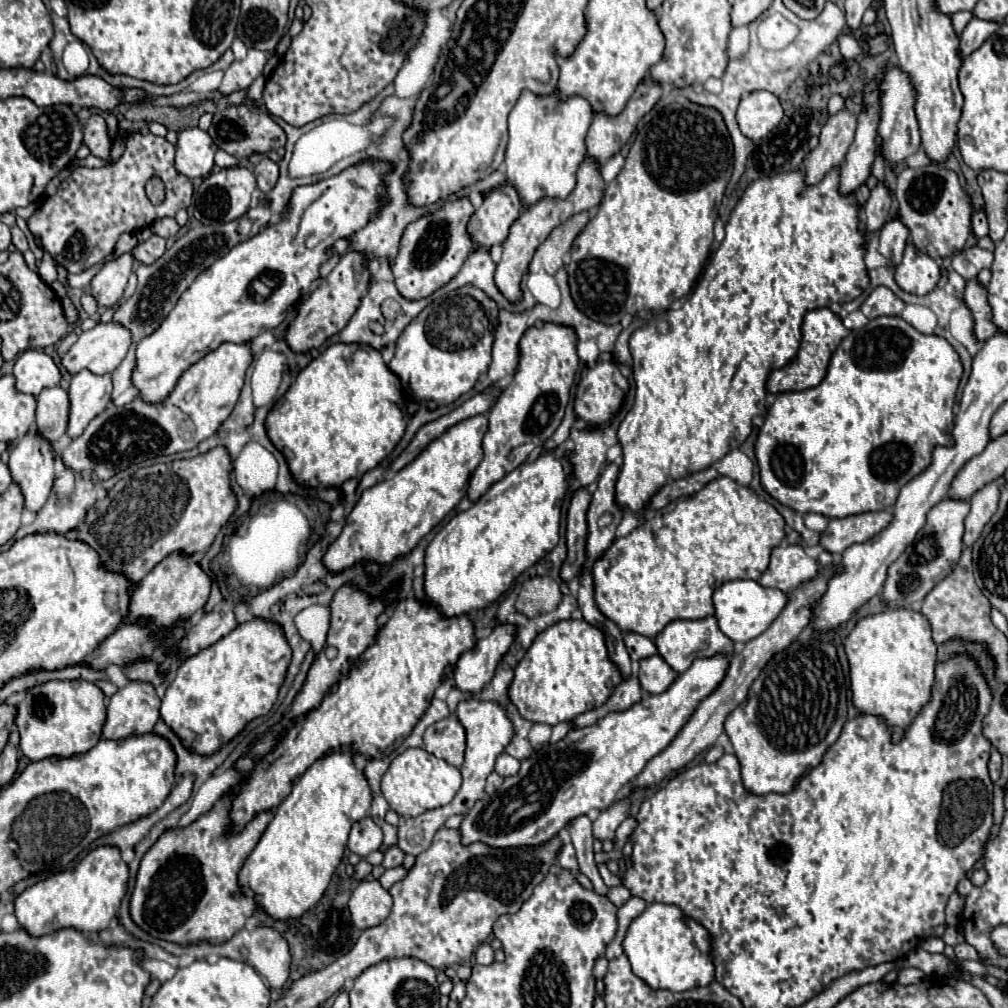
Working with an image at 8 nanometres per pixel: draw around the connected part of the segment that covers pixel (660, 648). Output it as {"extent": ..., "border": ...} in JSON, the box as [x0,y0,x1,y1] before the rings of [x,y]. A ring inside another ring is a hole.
{"extent":[655,616,735,674],"border":[[[707,616],[701,620],[675,620],[655,638],[655,644],[657,644],[657,652],[661,654],[661,658],[679,674],[685,672],[689,668],[689,664],[693,664],[693,660],[697,660],[697,658],[709,658],[709,656],[717,656],[717,654],[723,654],[723,656],[735,654],[733,640],[729,640],[719,630],[715,616]]]}

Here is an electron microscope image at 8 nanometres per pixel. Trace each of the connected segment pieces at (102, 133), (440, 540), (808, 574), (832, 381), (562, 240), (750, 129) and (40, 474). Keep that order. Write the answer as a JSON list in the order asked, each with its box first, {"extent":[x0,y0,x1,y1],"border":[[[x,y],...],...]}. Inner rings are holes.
[{"extent":[83,114,111,160],"border":[[[93,114],[85,128],[83,128],[83,144],[91,150],[93,156],[107,160],[109,158],[109,150],[111,150],[111,140],[107,136],[107,126],[103,116]]]},{"extent":[425,452,571,616],"border":[[[553,452],[537,456],[533,462],[523,462],[503,480],[495,482],[469,510],[453,516],[433,538],[425,550],[425,596],[437,606],[441,616],[463,616],[471,610],[481,610],[493,604],[509,590],[513,580],[533,566],[541,556],[551,552],[559,540],[561,500],[569,486],[571,464],[567,458],[553,458]]]},{"extent":[761,544,819,594],"border":[[[801,544],[777,546],[771,554],[769,568],[761,576],[761,584],[769,588],[779,588],[789,594],[799,588],[803,582],[815,580],[819,574],[819,564],[811,558]]]},{"extent":[755,316,963,518],"border":[[[879,316],[869,320],[861,330],[851,330],[849,336],[837,346],[831,362],[827,376],[823,382],[815,388],[803,390],[803,392],[781,392],[777,394],[775,404],[769,408],[767,418],[763,428],[759,430],[759,438],[755,444],[755,456],[759,462],[759,474],[761,474],[761,484],[763,488],[781,504],[789,506],[795,512],[809,514],[817,512],[827,518],[845,518],[845,516],[855,516],[861,512],[875,512],[875,510],[887,510],[893,508],[901,488],[909,484],[915,476],[919,476],[925,468],[929,468],[933,460],[933,450],[937,446],[953,446],[953,404],[955,404],[955,394],[959,388],[959,380],[963,376],[963,366],[959,360],[959,354],[955,348],[941,336],[927,336],[915,330],[911,324],[907,324],[899,316]]]},{"extent":[529,212,589,274],"border":[[[581,212],[571,216],[565,224],[557,226],[551,236],[537,248],[529,272],[545,270],[549,274],[555,274],[563,266],[563,256],[569,252],[573,240],[579,236],[579,232],[589,222],[589,212]]]},{"extent":[737,90,783,140],"border":[[[757,90],[741,98],[737,110],[737,122],[741,132],[751,140],[765,138],[783,118],[781,102],[775,94]]]},{"extent":[9,428,55,512],"border":[[[37,428],[17,440],[9,456],[9,470],[13,480],[21,486],[25,508],[37,512],[47,502],[55,476],[55,450]]]}]

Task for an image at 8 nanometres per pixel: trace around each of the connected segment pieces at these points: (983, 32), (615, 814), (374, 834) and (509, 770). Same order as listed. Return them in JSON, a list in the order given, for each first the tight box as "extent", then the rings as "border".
[{"extent":[959,18,999,58],"border":[[[973,18],[973,20],[965,26],[965,30],[963,30],[963,34],[961,34],[961,44],[959,44],[959,54],[961,54],[961,58],[973,54],[997,28],[999,28],[997,22],[987,22],[987,20]]]},{"extent":[593,798,631,840],"border":[[[619,798],[611,808],[603,810],[599,818],[593,822],[593,836],[599,840],[613,840],[617,826],[629,816],[629,804],[631,798]]]},{"extent":[347,816,383,858],"border":[[[365,816],[365,818],[361,818],[361,820],[357,820],[353,824],[347,846],[349,846],[351,852],[355,852],[361,858],[365,858],[367,854],[379,850],[381,842],[383,842],[381,828],[369,816]]]},{"extent":[495,752,519,778],"border":[[[503,752],[503,754],[497,758],[497,762],[495,762],[495,772],[497,772],[499,776],[503,776],[503,778],[513,776],[513,774],[519,772],[519,760]]]}]

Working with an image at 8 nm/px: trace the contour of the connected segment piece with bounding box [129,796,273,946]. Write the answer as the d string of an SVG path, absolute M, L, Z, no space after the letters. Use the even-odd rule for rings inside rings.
M221 796L209 812L199 816L199 820L195 820L187 828L165 832L143 856L139 872L137 872L137 880L135 880L135 890L129 902L129 914L131 914L131 920L153 938L161 938L161 940L175 942L181 946L199 944L199 942L209 942L209 944L219 946L219 944L229 942L231 936L239 932L245 926L247 918L255 912L255 902L239 892L237 872L241 870L249 852L259 842L263 830L273 818L273 812L257 814L253 822L249 822L241 834L227 834L229 806L231 806L229 798Z

